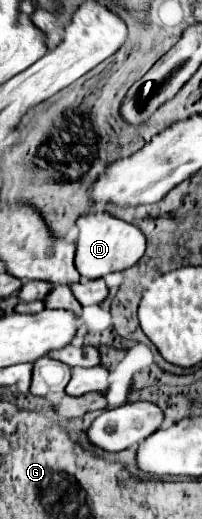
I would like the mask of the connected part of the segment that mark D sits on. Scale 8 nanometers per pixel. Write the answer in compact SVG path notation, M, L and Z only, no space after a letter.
M106 212L86 214L86 216L78 218L78 228L80 228L80 236L78 236L78 244L76 244L78 246L76 268L82 274L82 278L94 280L94 278L102 278L110 272L126 270L126 268L134 266L146 252L144 232L138 226L128 224L120 218L114 218Z

